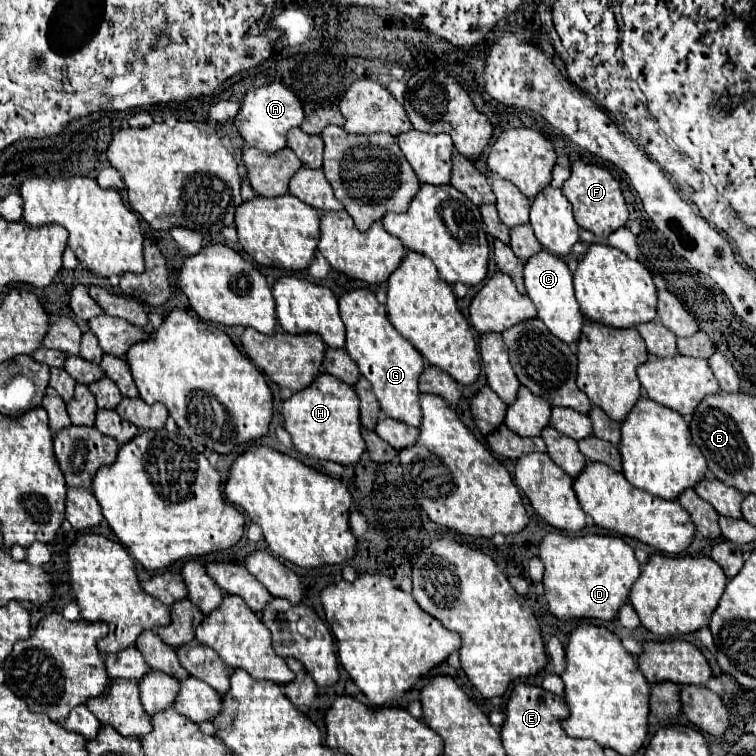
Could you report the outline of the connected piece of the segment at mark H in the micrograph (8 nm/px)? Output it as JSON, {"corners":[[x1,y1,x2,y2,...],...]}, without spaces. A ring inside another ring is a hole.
{"corners":[[323,372,307,388,287,398,283,402,281,414,285,422,283,426,291,434,297,452,339,464,359,462,365,450,365,442,361,438,361,424,359,424,359,398,349,384]]}

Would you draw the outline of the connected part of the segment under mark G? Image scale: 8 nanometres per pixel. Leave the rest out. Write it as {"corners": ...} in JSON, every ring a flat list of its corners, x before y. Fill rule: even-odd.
{"corners":[[355,288,339,296,341,320,347,328,345,350,357,362,361,374,371,382,373,392,381,404,383,416,419,426,419,388,417,378,423,372,423,356,389,324,387,310,377,302,375,294,367,288]]}

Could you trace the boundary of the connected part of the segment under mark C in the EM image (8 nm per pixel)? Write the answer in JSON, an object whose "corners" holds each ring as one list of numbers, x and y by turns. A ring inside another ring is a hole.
{"corners":[[539,250,531,260,525,262,523,266,523,278,525,278,525,288,529,298,533,300,537,308,537,316,547,324,547,328,563,342,571,344,579,340,581,326,585,322,579,304,573,294,573,278,567,268,567,264,559,256,551,256,551,252]]}

